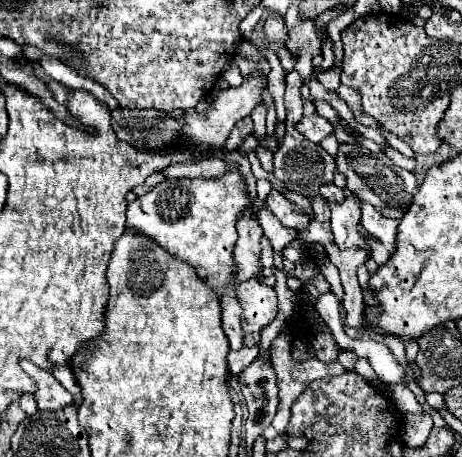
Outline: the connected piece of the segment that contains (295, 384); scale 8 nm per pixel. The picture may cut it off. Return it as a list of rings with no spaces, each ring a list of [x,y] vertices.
[[[288,327],[280,329],[278,337],[272,341],[272,345],[270,345],[268,351],[270,351],[270,355],[272,355],[272,363],[274,363],[274,367],[276,367],[276,377],[278,377],[279,389],[278,409],[271,425],[281,434],[286,432],[291,416],[290,409],[292,403],[296,401],[296,397],[298,397],[298,395],[300,395],[300,393],[302,393],[312,381],[316,381],[316,379],[324,379],[324,377],[332,377],[332,375],[342,375],[346,369],[344,369],[338,361],[334,361],[334,363],[330,363],[330,365],[326,365],[326,363],[322,363],[322,361],[318,361],[318,359],[308,359],[308,361],[304,361],[304,363],[294,361],[294,359],[290,357],[290,333],[288,333]]]

